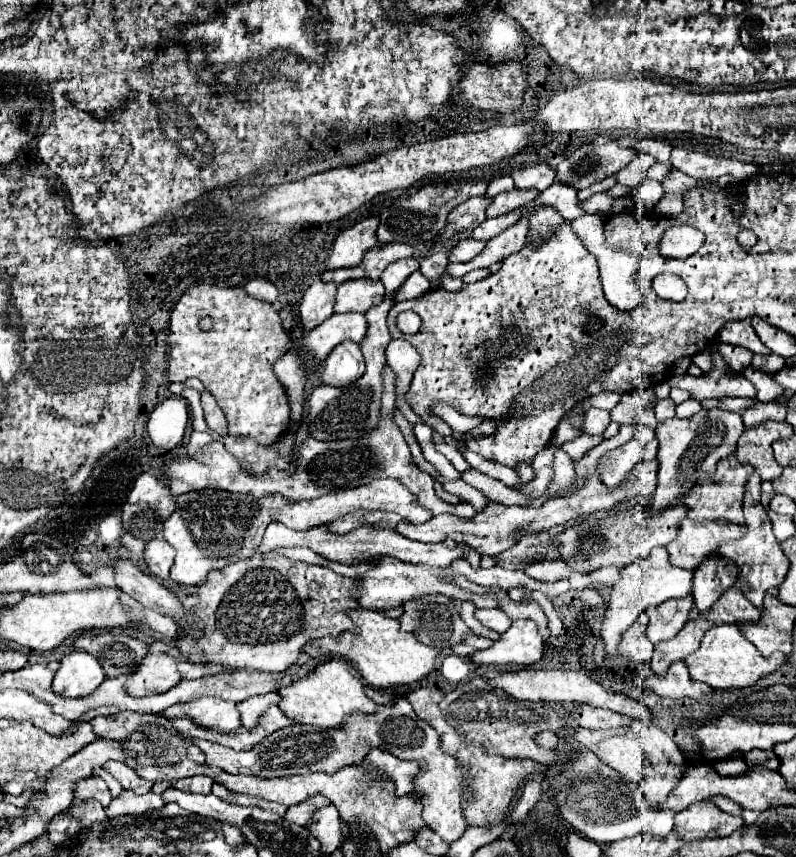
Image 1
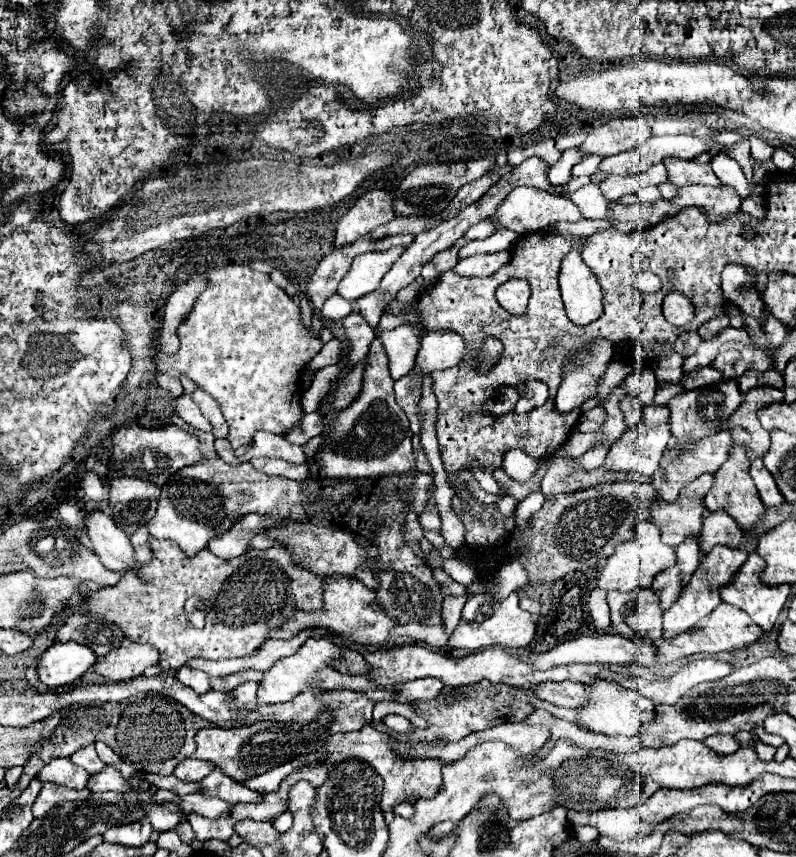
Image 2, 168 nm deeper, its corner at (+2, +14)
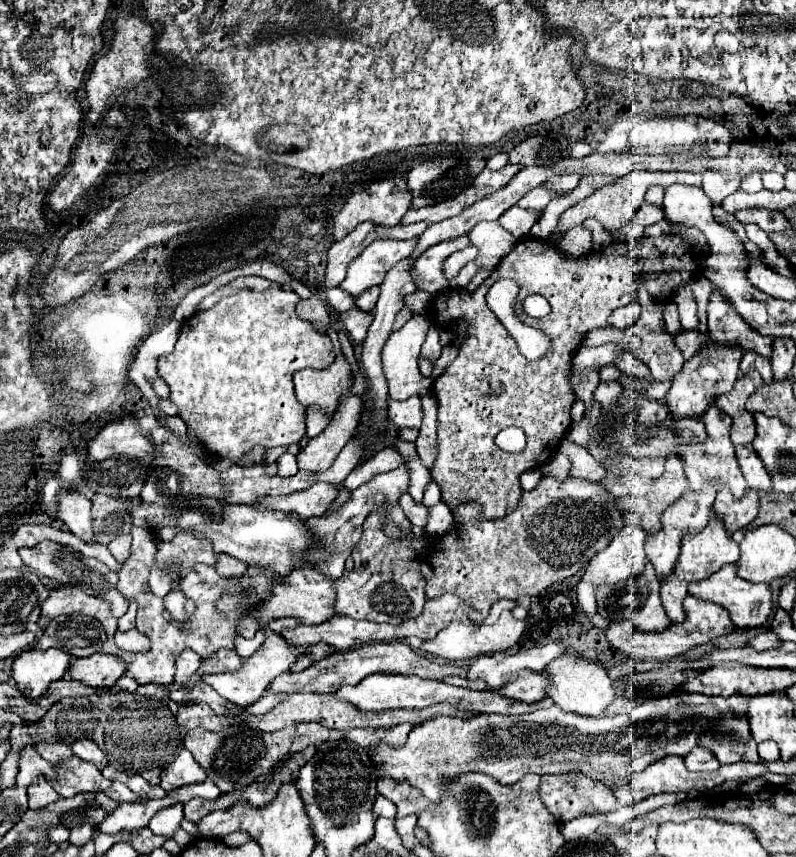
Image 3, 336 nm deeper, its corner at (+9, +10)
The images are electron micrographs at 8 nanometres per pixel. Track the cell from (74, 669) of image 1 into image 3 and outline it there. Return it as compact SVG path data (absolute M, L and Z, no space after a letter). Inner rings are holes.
M59 649L21 651L13 661L11 677L25 697L41 697L51 681L61 679L73 657Z

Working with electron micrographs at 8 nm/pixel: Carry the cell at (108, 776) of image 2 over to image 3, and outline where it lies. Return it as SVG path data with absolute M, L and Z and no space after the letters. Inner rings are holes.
M75 755L67 757L65 761L55 765L55 781L49 785L61 795L61 797L73 797L77 793L87 793L87 791L105 791L111 781L101 775L101 771L95 769L93 763L83 761Z

